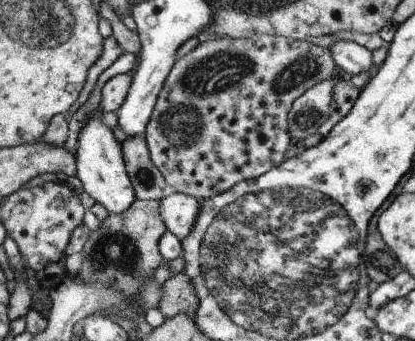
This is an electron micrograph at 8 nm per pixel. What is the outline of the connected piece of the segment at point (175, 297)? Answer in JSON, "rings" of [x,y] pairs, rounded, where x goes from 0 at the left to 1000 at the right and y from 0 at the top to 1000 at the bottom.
{"rings":[[[436,798],[402,818],[390,842],[390,868],[378,903],[395,938],[410,938],[429,921],[451,921],[465,933],[475,900],[475,859],[458,818]]]}

